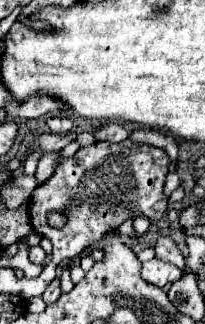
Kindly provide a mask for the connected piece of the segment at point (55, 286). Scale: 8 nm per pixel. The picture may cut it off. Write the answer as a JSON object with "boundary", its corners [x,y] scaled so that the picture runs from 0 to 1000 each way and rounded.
{"boundary":[[[268,858],[239,883],[229,883],[229,895],[210,901],[210,926],[220,926],[220,938],[268,938],[278,932],[278,920],[298,914],[298,889],[288,889],[288,864]]]}

